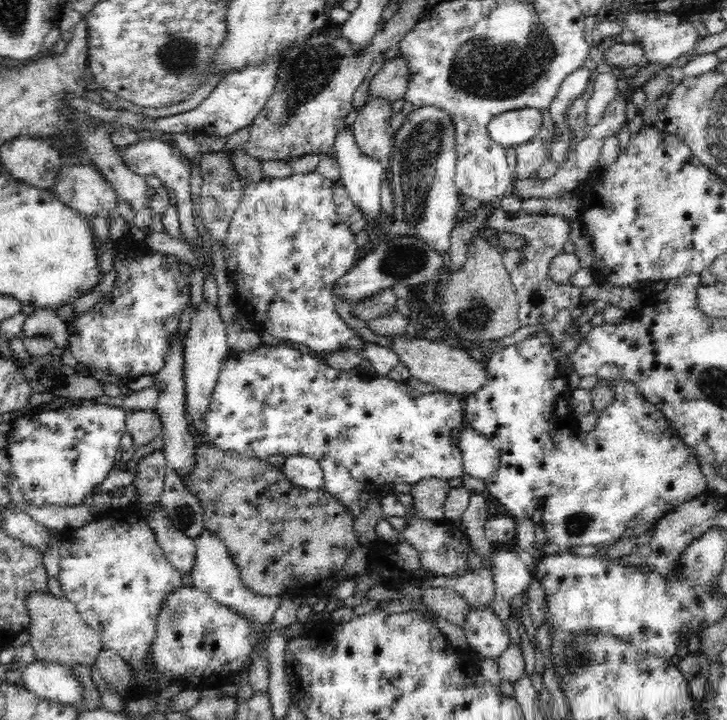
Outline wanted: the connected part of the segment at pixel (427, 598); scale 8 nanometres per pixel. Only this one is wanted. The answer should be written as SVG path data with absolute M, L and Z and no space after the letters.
M425 585L422 589L423 604L434 616L446 618L452 624L463 628L462 623L470 605L453 588L438 588Z

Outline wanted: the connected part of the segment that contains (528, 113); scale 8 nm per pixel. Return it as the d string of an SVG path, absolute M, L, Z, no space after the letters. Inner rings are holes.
M521 108L500 113L487 124L491 139L508 148L528 142L540 131L542 113L537 108Z

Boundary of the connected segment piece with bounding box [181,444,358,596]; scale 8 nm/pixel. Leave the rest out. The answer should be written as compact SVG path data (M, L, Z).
M200 444L194 452L192 473L181 477L186 489L198 497L204 513L204 527L218 535L232 562L240 572L240 580L252 594L280 596L290 588L324 586L326 592L333 594L332 584L340 582L342 566L350 550L358 546L353 527L354 518L338 500L323 488L308 490L292 486L285 474L269 465L251 458L236 456L234 452L220 450L218 447Z

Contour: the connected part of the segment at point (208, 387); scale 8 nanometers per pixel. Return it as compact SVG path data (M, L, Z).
M204 302L191 319L190 332L187 332L187 335L186 348L183 348L187 413L194 432L207 439L204 435L205 410L208 409L209 401L212 400L212 392L220 374L220 366L231 353L229 344L226 342L226 325L222 322L219 308L214 310L212 306Z

